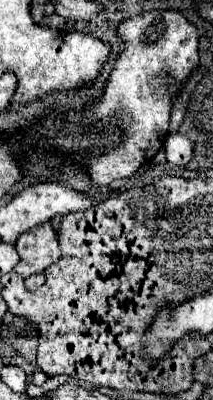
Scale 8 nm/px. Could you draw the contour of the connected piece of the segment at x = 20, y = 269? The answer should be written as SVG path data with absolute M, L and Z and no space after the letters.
M44 222L21 234L16 242L20 262L16 264L16 274L28 278L30 274L46 270L46 266L56 264L62 258L56 232L52 222Z

